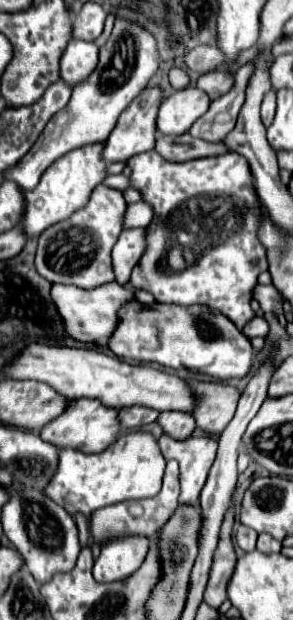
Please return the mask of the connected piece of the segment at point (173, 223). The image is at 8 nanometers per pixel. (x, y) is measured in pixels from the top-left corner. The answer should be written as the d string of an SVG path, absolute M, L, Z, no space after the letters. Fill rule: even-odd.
M146 151L134 155L128 161L132 169L130 187L142 193L142 201L148 203L154 211L154 217L148 225L146 251L132 269L130 285L138 291L150 291L158 303L174 305L204 305L224 313L238 329L254 317L250 307L252 291L258 285L256 277L268 269L266 251L258 241L258 205L252 191L252 173L246 157L238 153L224 153L218 157L204 157L186 163L168 163L156 151ZM174 249L184 249L184 267L174 269L168 261Z

